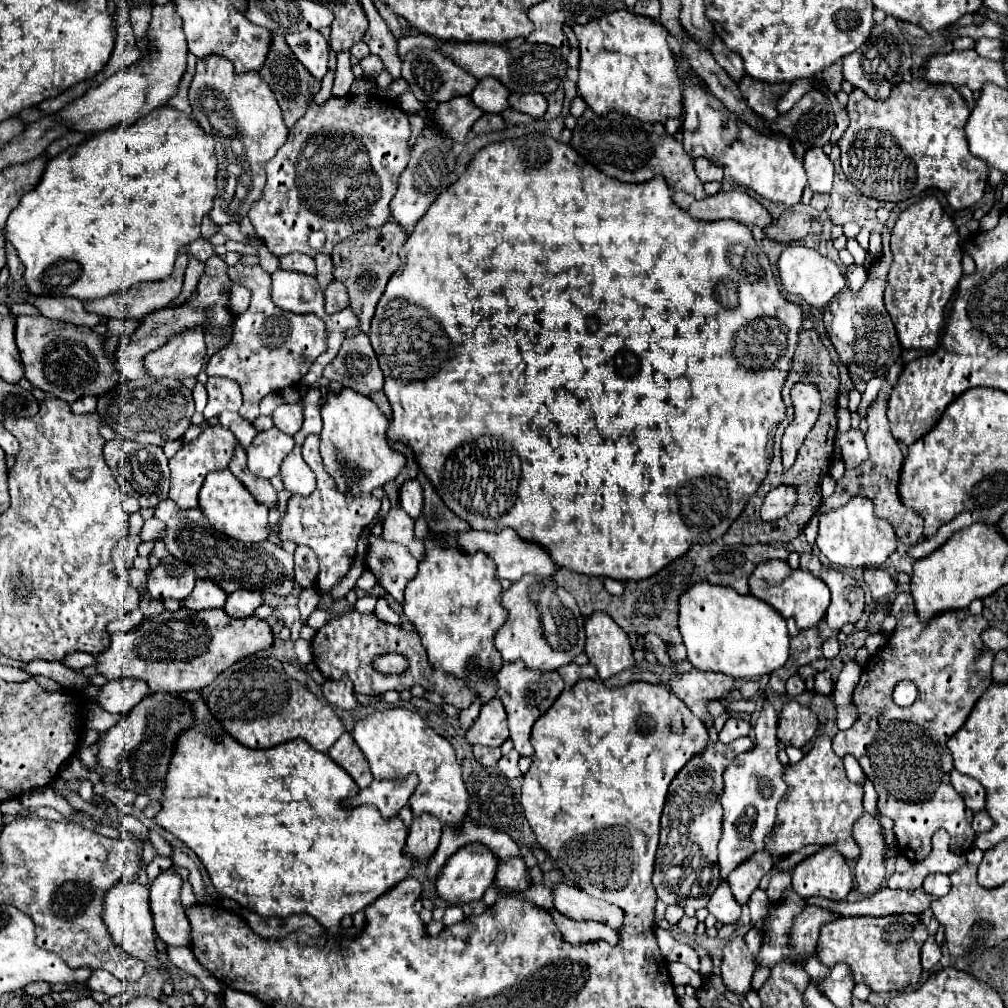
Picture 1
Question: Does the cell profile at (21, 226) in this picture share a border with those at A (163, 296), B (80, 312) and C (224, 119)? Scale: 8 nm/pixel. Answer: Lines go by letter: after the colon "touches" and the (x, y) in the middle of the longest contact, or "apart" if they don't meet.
A: touches (140, 282)
B: touches (53, 297)
C: touches (215, 158)

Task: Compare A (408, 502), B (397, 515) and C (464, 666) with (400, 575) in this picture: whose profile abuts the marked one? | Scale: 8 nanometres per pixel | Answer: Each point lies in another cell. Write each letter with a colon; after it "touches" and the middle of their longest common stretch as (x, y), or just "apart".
A: apart
B: touches (403, 544)
C: touches (409, 581)

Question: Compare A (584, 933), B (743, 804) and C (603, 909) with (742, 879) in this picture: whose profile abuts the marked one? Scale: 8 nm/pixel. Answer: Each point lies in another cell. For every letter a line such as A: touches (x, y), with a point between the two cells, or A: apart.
A: apart
B: touches (743, 862)
C: apart

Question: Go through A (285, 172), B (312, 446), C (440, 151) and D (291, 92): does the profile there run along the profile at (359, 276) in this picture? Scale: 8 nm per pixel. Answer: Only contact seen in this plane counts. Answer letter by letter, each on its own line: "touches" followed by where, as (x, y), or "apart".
A: touches (356, 232)
B: apart
C: touches (399, 226)
D: apart

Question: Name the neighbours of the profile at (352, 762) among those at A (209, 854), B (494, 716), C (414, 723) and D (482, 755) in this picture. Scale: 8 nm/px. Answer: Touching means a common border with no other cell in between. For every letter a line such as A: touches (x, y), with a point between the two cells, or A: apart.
A: touches (344, 769)
B: apart
C: touches (363, 755)
D: apart

